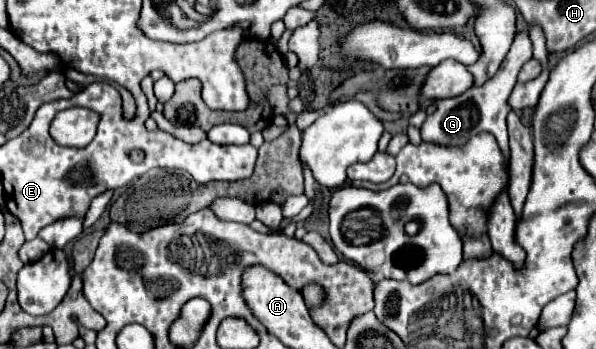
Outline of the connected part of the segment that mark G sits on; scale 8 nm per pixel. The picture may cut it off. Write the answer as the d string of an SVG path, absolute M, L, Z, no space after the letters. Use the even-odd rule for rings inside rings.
M527 34L515 36L511 50L507 52L505 60L501 62L497 74L489 78L483 86L473 86L467 92L455 96L455 98L445 98L437 100L437 110L427 116L427 120L421 126L421 138L423 142L433 142L439 146L463 146L469 142L479 132L489 132L495 136L501 152L509 160L509 138L507 138L507 124L505 118L511 110L509 106L509 94L517 82L517 72L521 66L531 58L531 40Z

